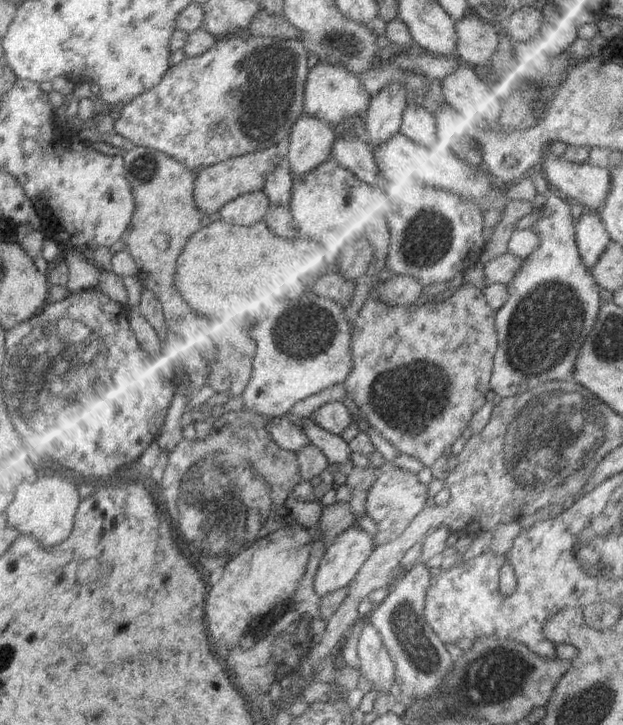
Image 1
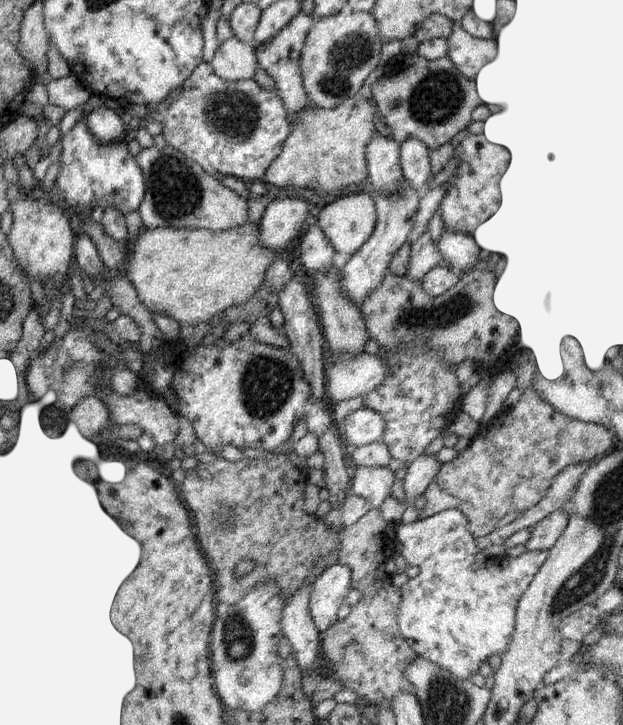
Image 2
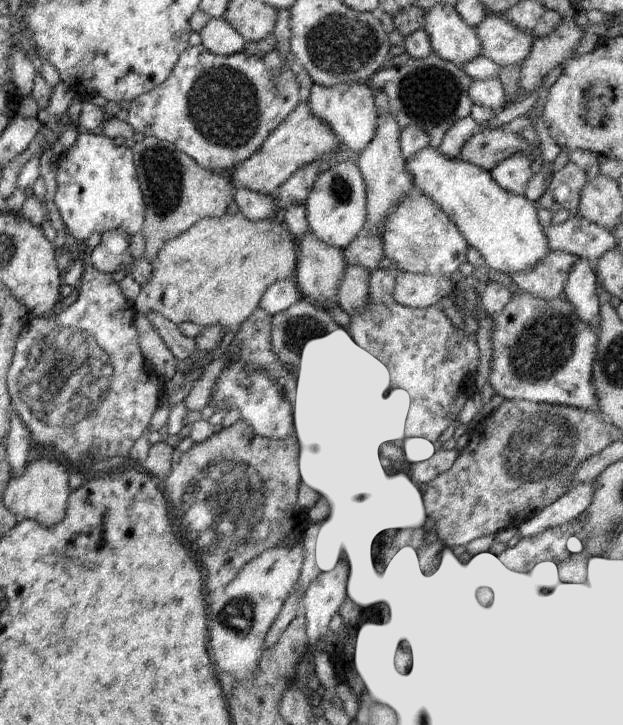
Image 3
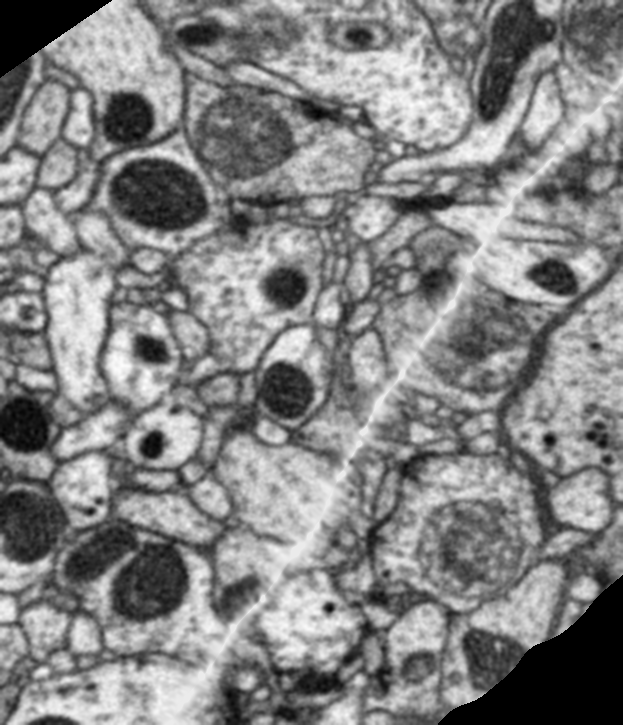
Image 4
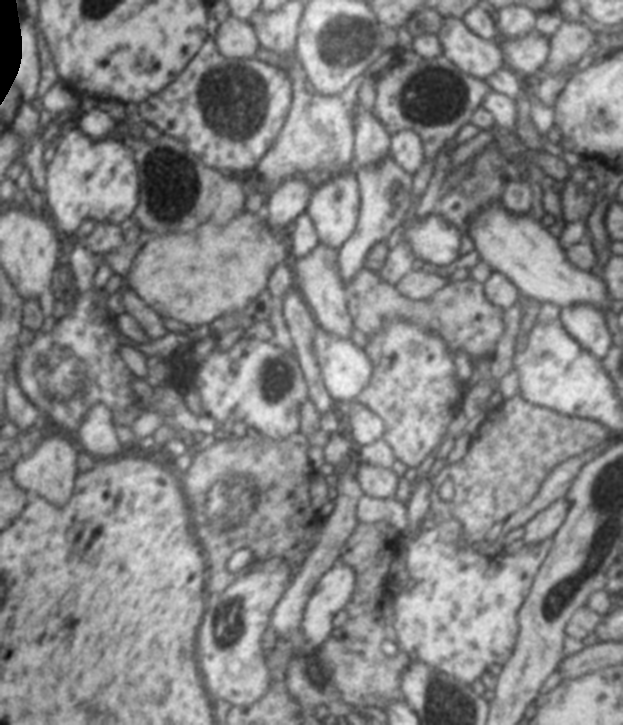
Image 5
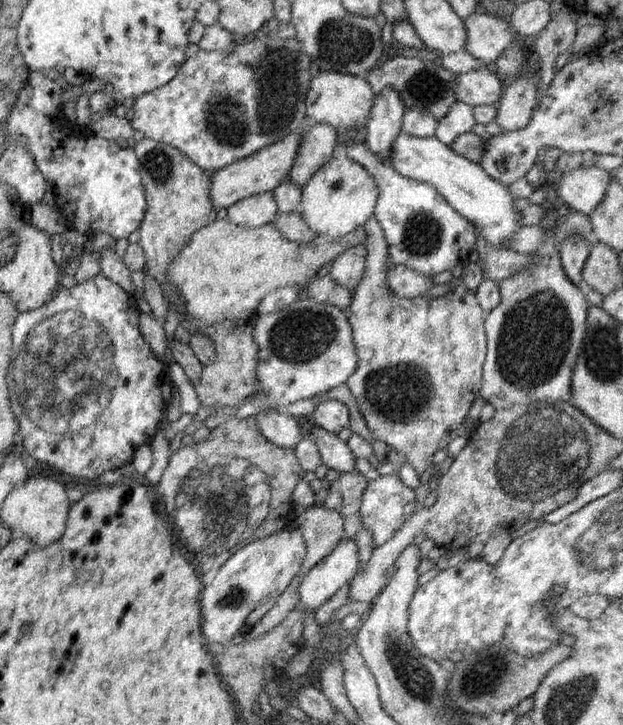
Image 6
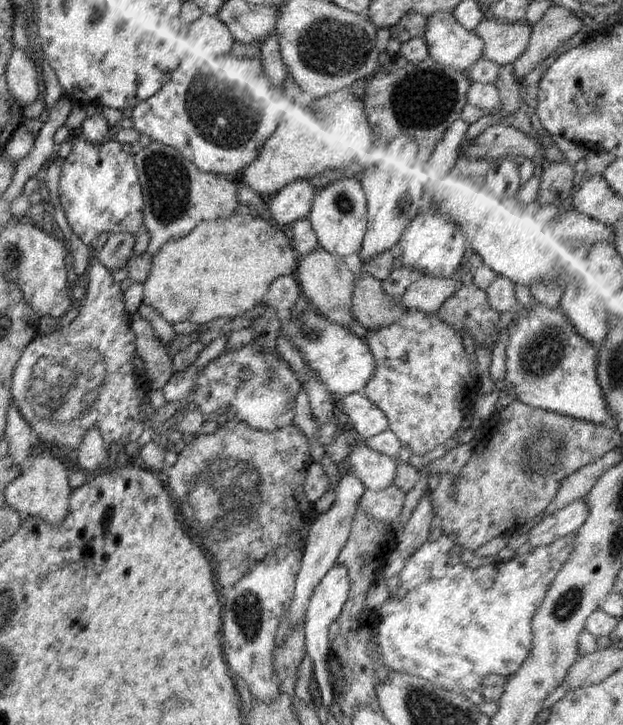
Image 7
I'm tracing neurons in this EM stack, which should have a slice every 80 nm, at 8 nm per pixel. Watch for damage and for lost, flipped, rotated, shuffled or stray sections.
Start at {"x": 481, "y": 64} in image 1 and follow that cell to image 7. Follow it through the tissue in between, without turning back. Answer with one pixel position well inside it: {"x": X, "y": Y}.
{"x": 503, "y": 42}

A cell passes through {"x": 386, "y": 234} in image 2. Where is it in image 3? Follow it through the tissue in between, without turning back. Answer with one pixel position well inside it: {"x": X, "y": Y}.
{"x": 382, "y": 163}

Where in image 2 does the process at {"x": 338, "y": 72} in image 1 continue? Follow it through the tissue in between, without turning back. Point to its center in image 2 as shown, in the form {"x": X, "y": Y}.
{"x": 383, "y": 155}

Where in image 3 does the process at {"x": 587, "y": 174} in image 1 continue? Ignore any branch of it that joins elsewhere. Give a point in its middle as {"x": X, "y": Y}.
{"x": 601, "y": 202}

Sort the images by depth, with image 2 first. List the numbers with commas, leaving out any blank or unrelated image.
2, 5, 7, 3, 4, 6, 1

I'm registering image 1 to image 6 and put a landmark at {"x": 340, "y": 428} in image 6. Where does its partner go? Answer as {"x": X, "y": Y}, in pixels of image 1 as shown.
{"x": 343, "y": 428}

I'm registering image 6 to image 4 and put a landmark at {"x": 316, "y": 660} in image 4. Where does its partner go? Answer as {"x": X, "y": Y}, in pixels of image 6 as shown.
{"x": 75, "y": 164}

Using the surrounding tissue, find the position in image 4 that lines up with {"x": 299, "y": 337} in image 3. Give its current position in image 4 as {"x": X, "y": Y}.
{"x": 289, "y": 393}

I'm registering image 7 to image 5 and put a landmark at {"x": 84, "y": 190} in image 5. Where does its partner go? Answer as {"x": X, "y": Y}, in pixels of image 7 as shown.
{"x": 94, "y": 198}

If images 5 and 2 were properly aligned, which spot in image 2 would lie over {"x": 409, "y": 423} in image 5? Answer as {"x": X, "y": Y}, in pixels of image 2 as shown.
{"x": 405, "y": 420}

